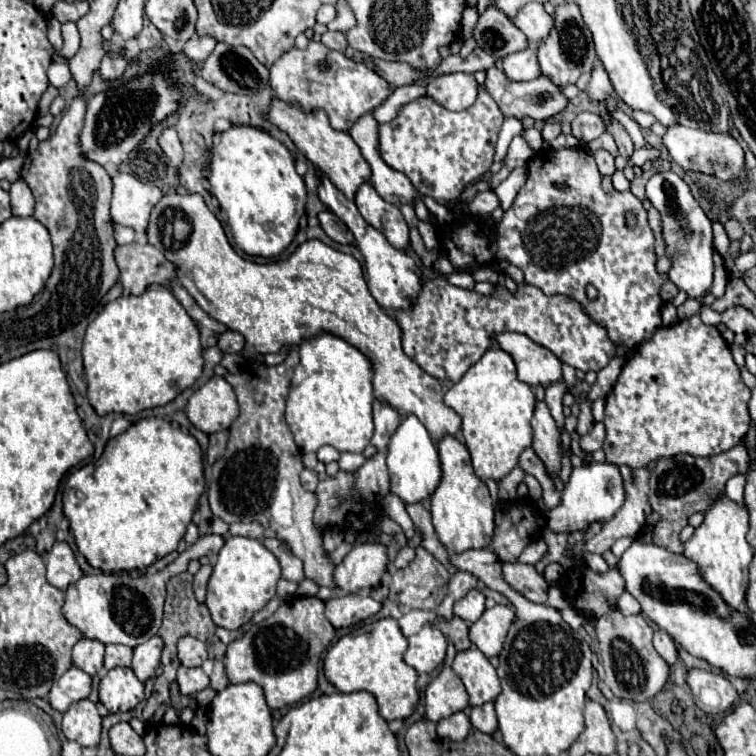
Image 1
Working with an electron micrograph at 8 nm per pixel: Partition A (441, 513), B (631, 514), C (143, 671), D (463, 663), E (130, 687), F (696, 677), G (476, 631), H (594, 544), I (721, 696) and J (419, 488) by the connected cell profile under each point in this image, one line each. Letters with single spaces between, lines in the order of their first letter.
A
B H
C
D
E
F I
G
J

